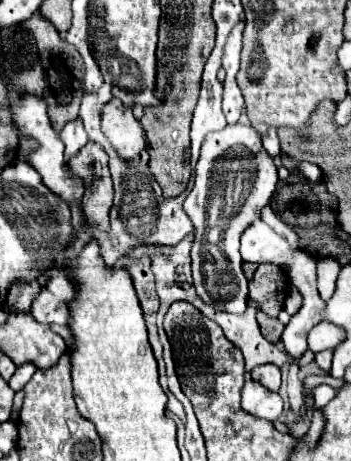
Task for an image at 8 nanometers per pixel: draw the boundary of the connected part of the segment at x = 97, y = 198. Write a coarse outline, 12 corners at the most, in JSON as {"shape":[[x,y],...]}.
{"shape":[[88,142],[68,162],[86,192],[88,224],[108,228],[108,154]]}

